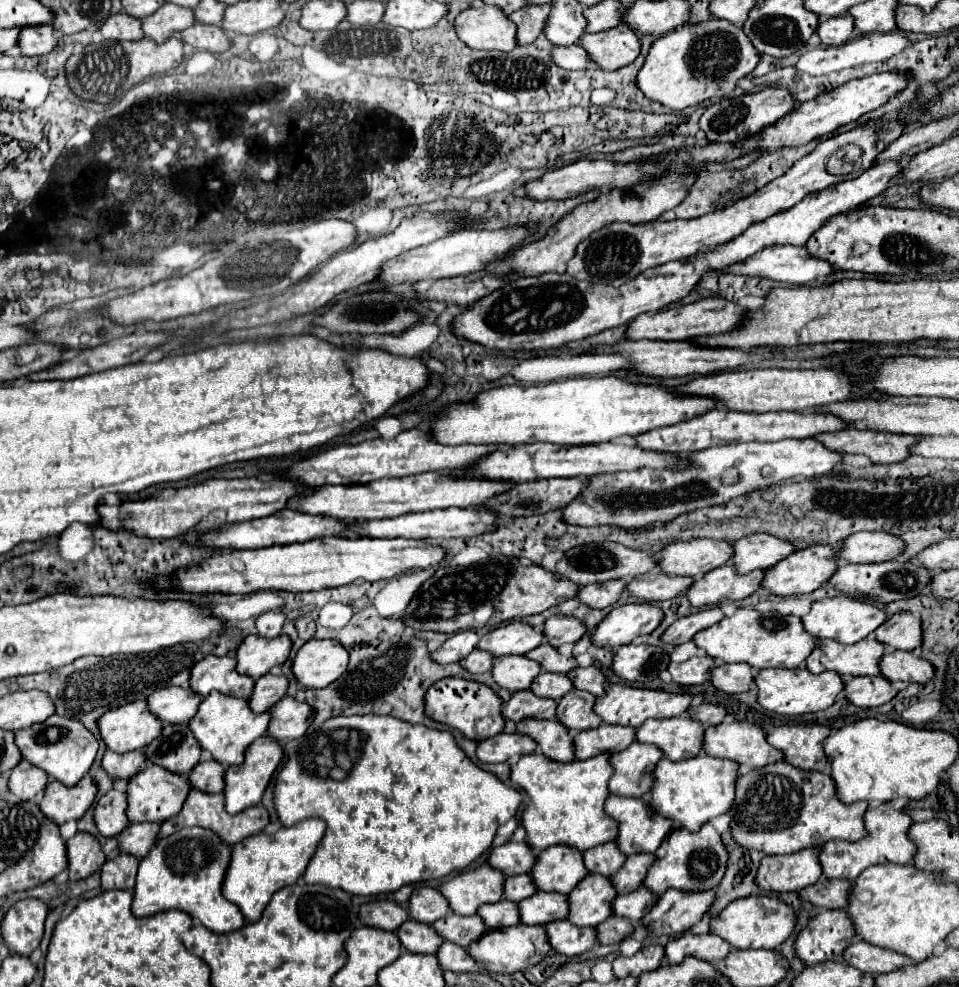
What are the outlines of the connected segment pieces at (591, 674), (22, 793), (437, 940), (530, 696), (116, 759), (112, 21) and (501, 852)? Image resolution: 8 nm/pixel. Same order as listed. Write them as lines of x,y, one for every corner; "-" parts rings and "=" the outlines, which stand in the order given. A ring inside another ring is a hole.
589,666
589,668
575,668
569,672
569,678
573,680
575,688
579,690
587,690
593,696
601,696
605,692
605,684
607,678
603,676
603,672
597,666
=
21,760
9,774
9,790
21,800
39,800
45,792
49,778
37,766
=
407,920
397,932
401,944
415,954
435,954
437,946
443,944
441,936
437,936
435,928
429,924
421,924
417,920
=
521,690
511,696
511,700
503,708
503,716
507,720
519,722
523,718
555,718
557,702
551,698
539,698
531,690
=
133,750
133,752
127,752
127,754
105,752
103,768
115,778
131,778
137,772
147,768
147,760
145,760
145,754
139,752
139,750
=
119,12
105,20
105,24
101,26
101,34
109,40
141,40
145,38
145,32
141,32
141,24
141,20
=
507,842
499,848
493,848
487,862
493,868
499,868
505,876
515,876
515,874
527,874
537,862
537,854
533,848
529,848
527,842

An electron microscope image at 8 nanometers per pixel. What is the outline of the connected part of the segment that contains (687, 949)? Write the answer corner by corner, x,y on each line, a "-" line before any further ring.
679,934
675,936
667,948
665,948
665,956
669,964
677,964
681,962
687,954
693,954
701,960
707,962
719,962
729,954
731,946
727,942
723,942
721,938
717,938
715,934

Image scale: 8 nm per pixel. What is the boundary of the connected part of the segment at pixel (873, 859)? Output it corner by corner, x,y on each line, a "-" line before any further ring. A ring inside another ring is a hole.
881,804
873,810
867,810
865,814
865,826
869,830
869,836
857,842
845,842
845,840
829,840
821,848
819,860
823,866
823,876
827,878
847,878
855,880
865,868
875,864
909,864
913,860
913,840
909,840
909,824
913,824
913,818
903,812
895,810
889,804

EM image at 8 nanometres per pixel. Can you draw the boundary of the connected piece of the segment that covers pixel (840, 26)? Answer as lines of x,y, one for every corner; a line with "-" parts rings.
843,14
843,16
823,20
821,26
817,28
817,34
819,34
821,42
827,44
827,46
841,46
855,36
853,16

